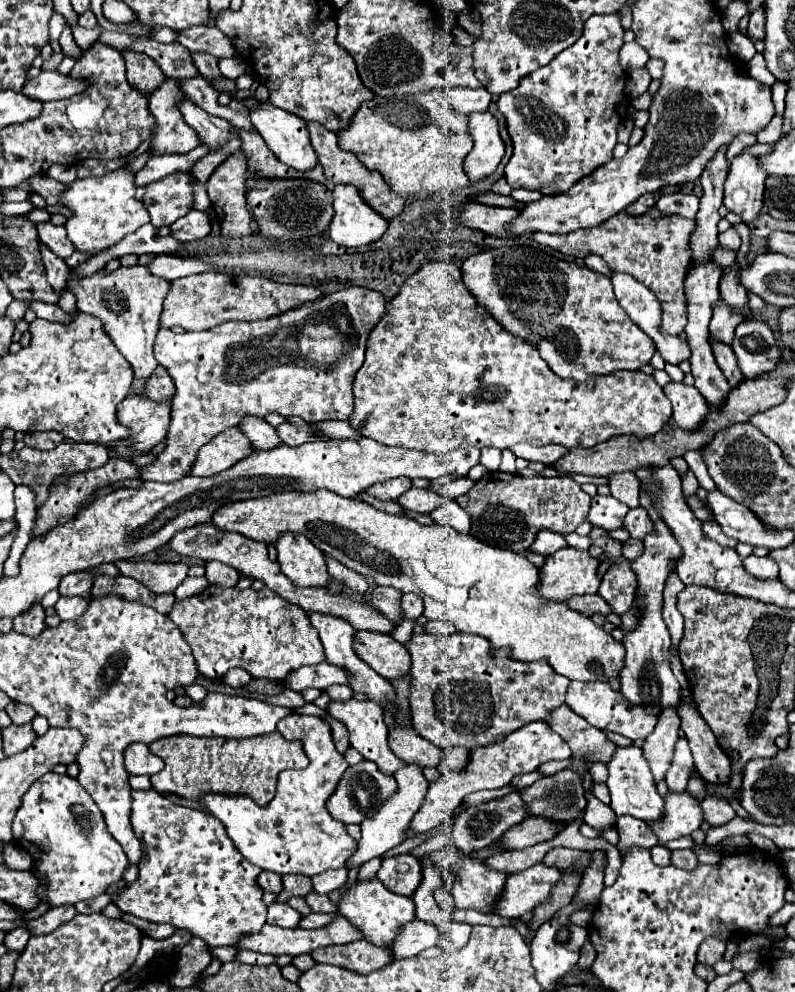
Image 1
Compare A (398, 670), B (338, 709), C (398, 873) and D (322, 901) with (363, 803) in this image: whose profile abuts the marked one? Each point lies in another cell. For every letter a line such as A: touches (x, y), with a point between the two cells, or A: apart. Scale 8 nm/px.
A: apart
B: touches (378, 768)
C: apart
D: apart

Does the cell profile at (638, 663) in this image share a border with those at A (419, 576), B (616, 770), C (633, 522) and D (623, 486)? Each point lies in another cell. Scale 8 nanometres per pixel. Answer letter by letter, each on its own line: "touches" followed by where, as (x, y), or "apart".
A: touches (624, 658)
B: apart
C: touches (650, 520)
D: touches (639, 498)

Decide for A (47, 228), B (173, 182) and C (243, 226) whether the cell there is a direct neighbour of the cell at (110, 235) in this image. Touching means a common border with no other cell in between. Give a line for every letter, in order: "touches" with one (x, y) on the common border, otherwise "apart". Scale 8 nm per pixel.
A: touches (68, 237)
B: touches (146, 211)
C: apart

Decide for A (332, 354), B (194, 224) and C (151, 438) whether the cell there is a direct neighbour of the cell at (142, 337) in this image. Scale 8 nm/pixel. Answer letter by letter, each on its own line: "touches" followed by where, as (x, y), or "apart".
A: touches (152, 348)
B: apart
C: touches (137, 393)

